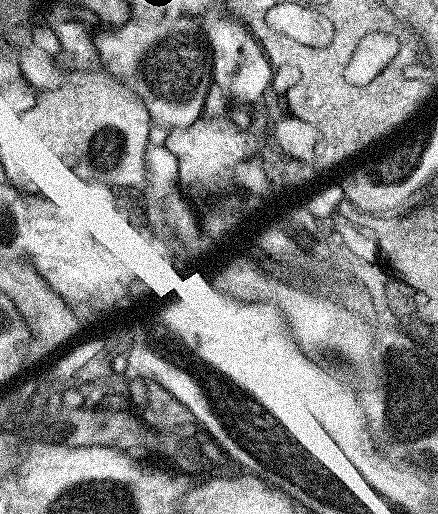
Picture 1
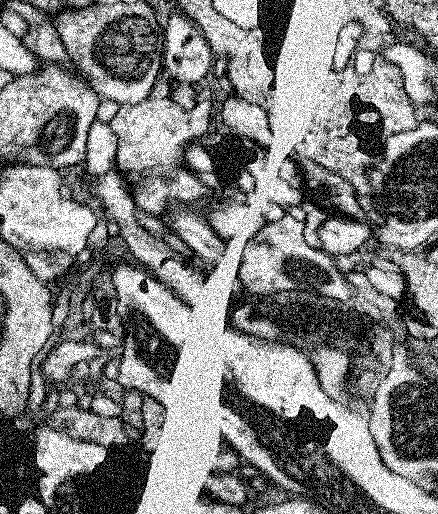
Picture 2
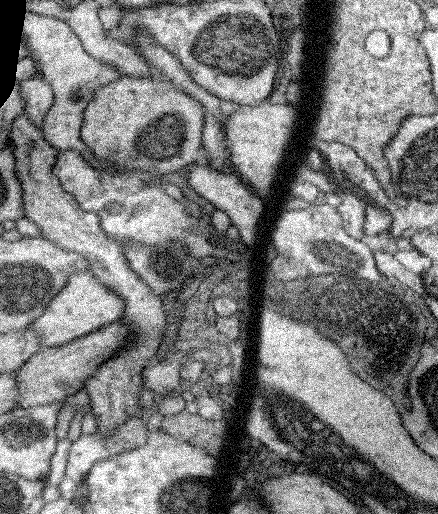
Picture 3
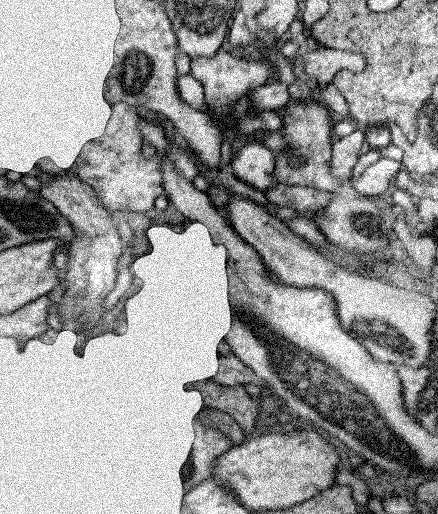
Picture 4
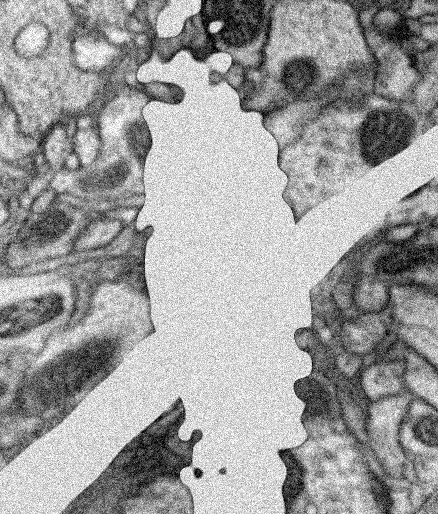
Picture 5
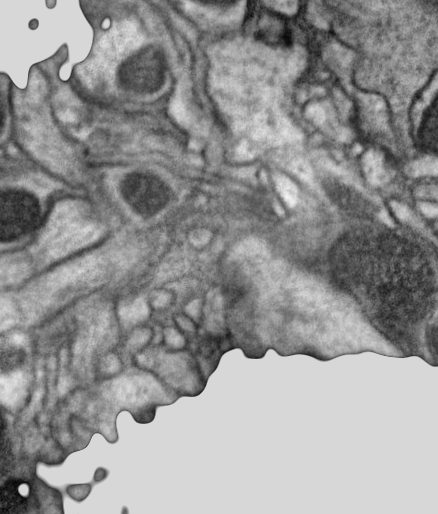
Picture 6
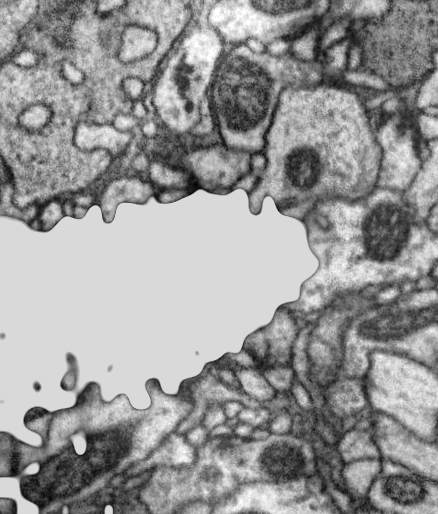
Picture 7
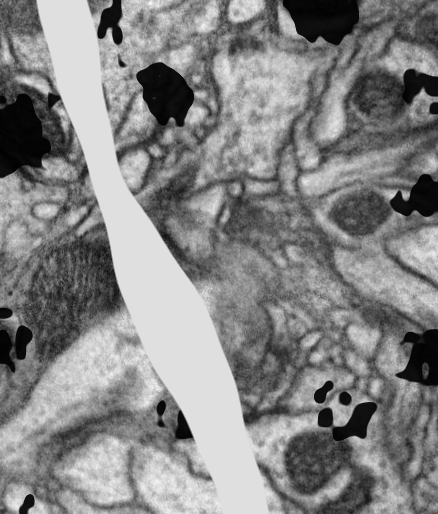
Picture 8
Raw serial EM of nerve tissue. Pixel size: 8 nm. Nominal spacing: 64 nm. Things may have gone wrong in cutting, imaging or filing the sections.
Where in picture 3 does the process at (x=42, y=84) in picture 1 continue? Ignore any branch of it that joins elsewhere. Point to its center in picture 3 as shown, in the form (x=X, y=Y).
(x=84, y=20)

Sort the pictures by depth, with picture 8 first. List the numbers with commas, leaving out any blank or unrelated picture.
8, 6, 3, 2, 1, 4, 7, 5

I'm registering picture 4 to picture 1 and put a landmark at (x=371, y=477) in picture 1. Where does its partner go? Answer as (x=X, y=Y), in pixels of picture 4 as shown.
(x=412, y=435)

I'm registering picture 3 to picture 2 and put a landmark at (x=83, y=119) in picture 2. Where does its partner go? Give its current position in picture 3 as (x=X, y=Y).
(x=191, y=121)

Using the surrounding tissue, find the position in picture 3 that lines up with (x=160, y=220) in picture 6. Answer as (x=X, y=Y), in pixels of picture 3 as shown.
(x=185, y=290)

